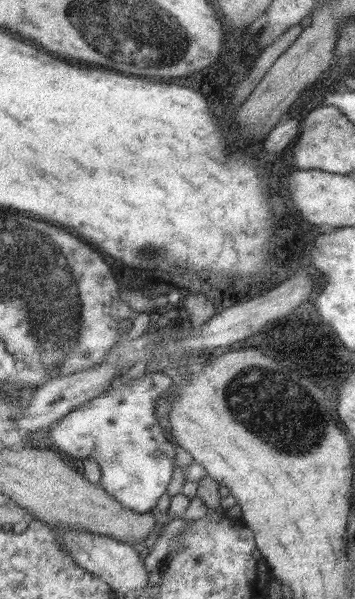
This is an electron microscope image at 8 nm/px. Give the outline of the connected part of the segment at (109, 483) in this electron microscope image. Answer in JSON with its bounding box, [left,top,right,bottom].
[48,372,175,512]

